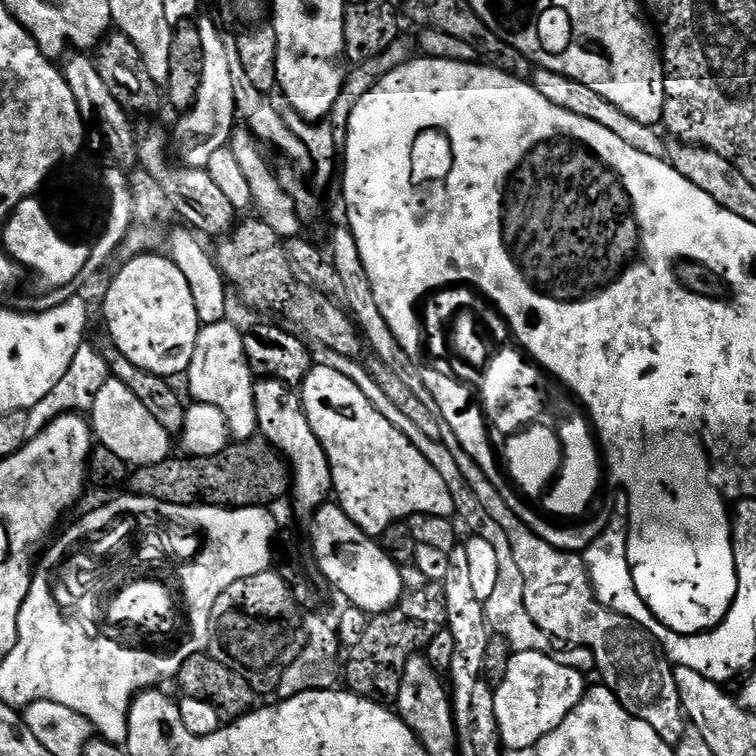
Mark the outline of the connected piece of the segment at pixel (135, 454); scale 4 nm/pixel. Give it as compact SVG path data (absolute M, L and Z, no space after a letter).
M108 379L99 391L90 411L90 423L95 439L104 448L114 450L114 454L118 454L118 458L122 458L130 466L157 464L169 459L171 452L168 451L174 444L173 437L161 434L160 425L150 414L150 410L146 410L142 402L134 399L121 380Z

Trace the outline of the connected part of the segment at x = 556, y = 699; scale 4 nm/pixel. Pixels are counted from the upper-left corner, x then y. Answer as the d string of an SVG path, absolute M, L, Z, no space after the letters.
M517 652L511 657L506 678L502 686L498 686L493 694L495 717L498 720L498 734L500 735L503 747L507 750L535 749L536 743L550 730L562 726L566 714L578 706L578 702L586 691L585 673L574 670L570 666L562 666L562 662L554 662L554 658L537 652Z

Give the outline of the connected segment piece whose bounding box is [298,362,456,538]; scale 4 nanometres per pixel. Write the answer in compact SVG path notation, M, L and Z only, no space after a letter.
M322 362L313 363L298 393L310 430L318 434L328 455L335 503L366 535L383 537L391 524L407 521L414 514L456 516L456 503L442 474L402 430L374 410L370 398L346 374L338 374Z

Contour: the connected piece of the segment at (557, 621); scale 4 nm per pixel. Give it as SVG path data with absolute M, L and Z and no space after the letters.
M448 424L442 426L440 443L446 446L446 450L450 450L454 462L458 462L458 470L462 470L464 475L463 480L470 486L470 490L474 490L474 494L480 505L486 510L486 514L490 514L490 518L494 518L494 522L498 522L498 526L502 526L502 530L506 530L506 538L510 538L510 550L514 550L514 562L518 562L522 582L526 582L524 601L526 611L530 613L533 622L542 630L546 630L546 634L550 634L552 639L559 643L575 644L578 648L591 648L596 659L595 671L600 672L601 678L604 679L601 680L603 687L611 690L619 698L621 706L626 708L630 714L642 718L642 722L646 722L646 726L654 726L654 730L658 734L658 738L662 738L662 742L675 746L684 733L686 717L682 702L679 700L678 686L675 685L674 665L665 656L661 645L648 635L646 629L635 624L630 617L618 614L598 602L588 577L588 567L584 565L583 555L578 552L563 552L560 548L550 546L550 542L538 538L538 534L534 534L534 530L530 530L530 526L526 526L526 522L522 522L522 518L518 518L518 514L514 514L514 510L510 510L510 506L506 506L502 494L498 494L494 482L490 482L490 478L486 478L486 474L476 465L474 458L470 458L470 454L460 445L454 430Z

